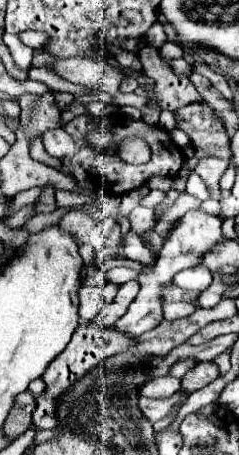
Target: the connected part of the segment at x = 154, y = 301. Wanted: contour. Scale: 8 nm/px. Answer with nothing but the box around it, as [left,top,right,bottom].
[115,209,223,335]

